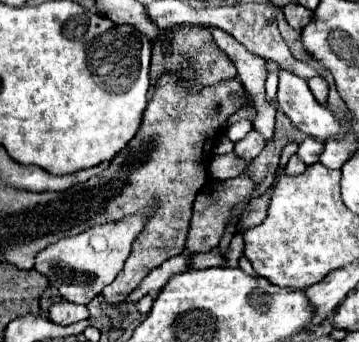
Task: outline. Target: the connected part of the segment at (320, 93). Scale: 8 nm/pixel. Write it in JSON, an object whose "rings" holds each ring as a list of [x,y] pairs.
{"rings":[[[314,76],[314,78],[308,80],[308,86],[310,86],[314,98],[316,98],[320,104],[324,104],[324,102],[326,102],[326,96],[328,96],[328,82],[326,82],[322,76]]]}

